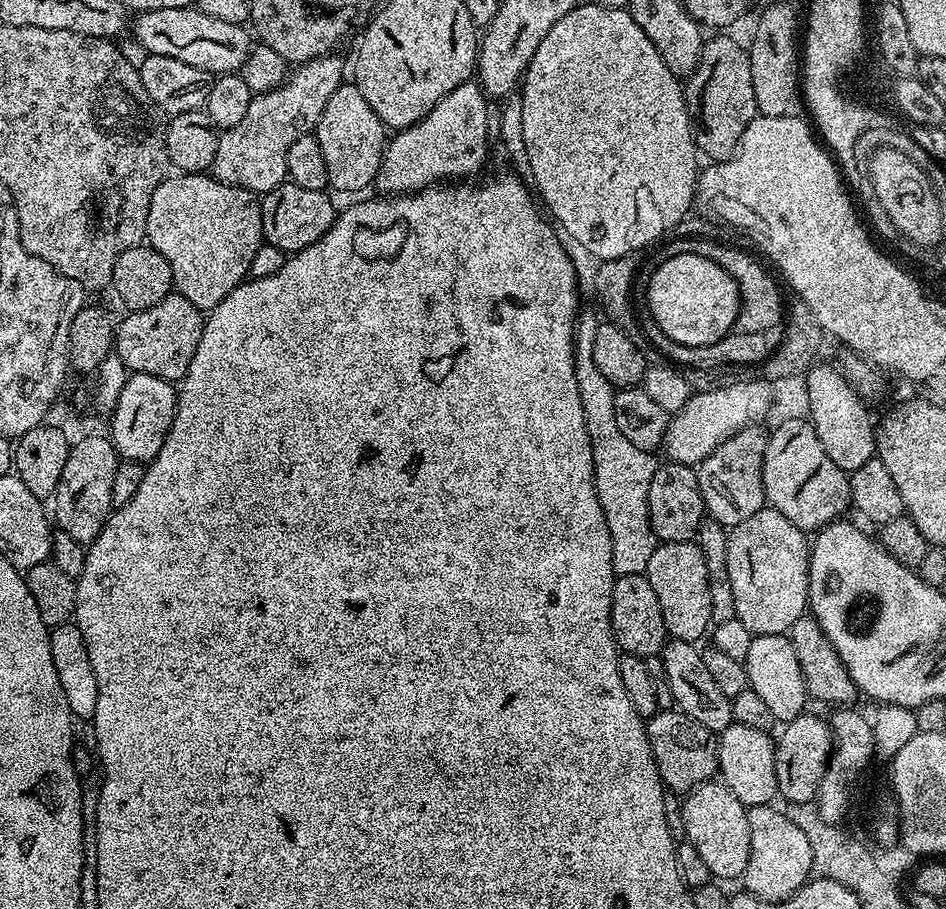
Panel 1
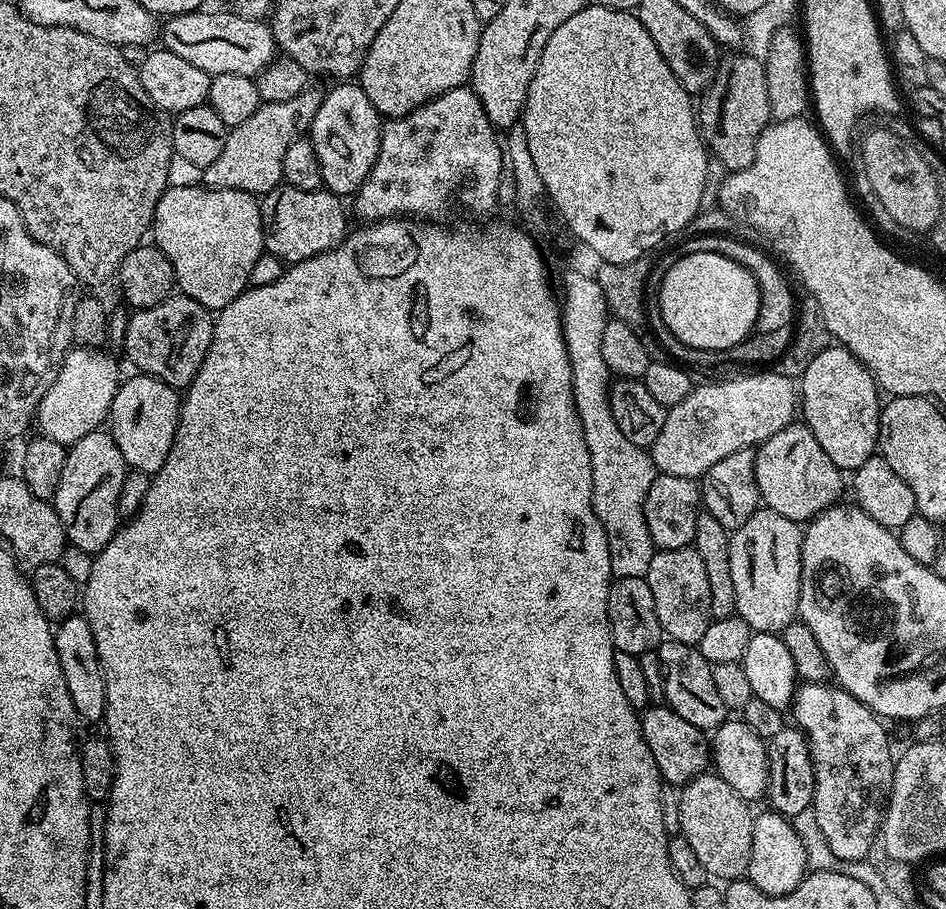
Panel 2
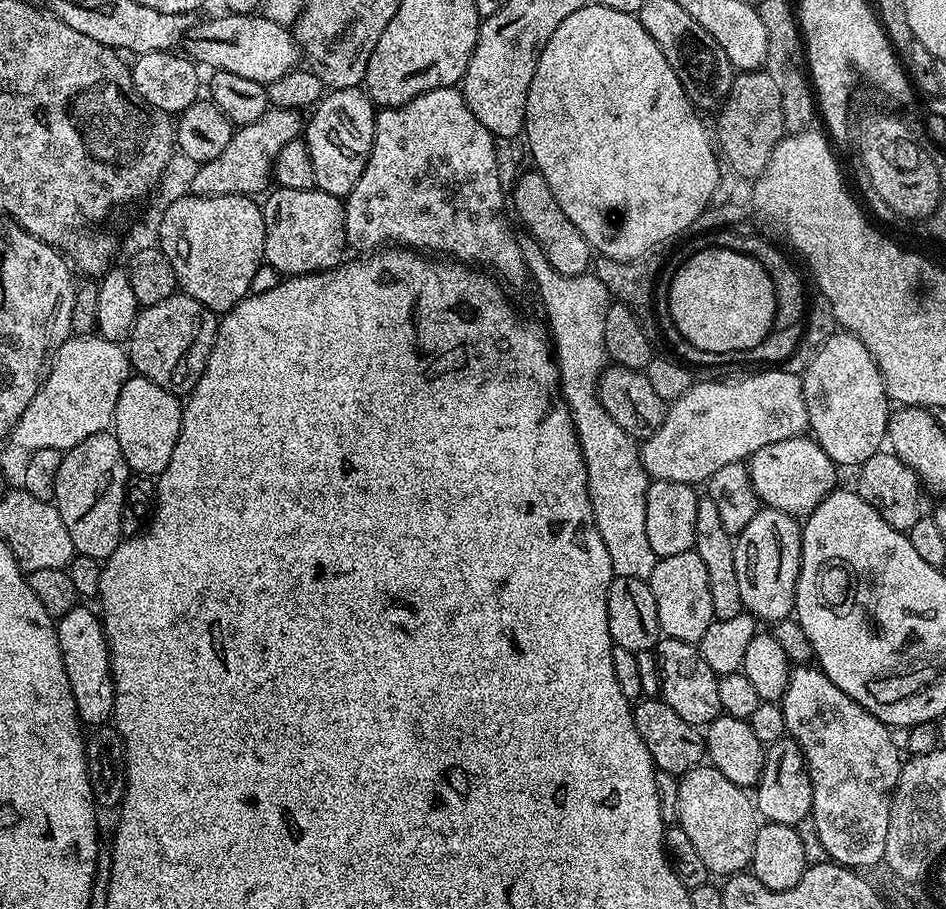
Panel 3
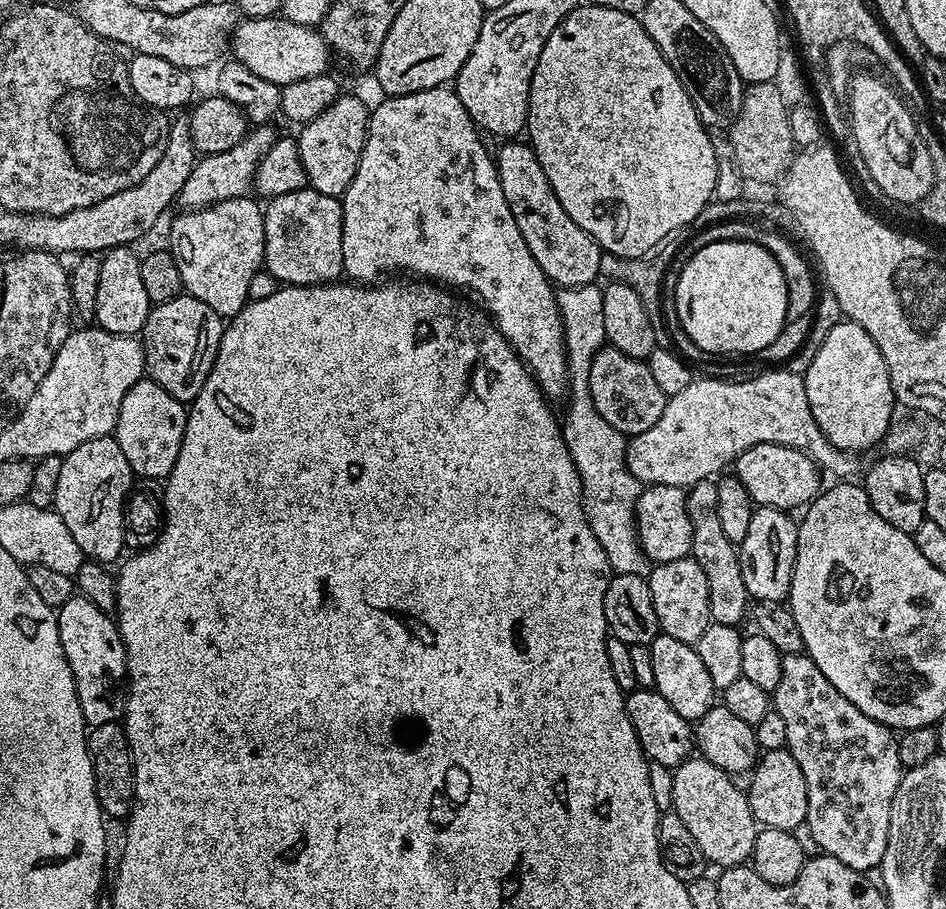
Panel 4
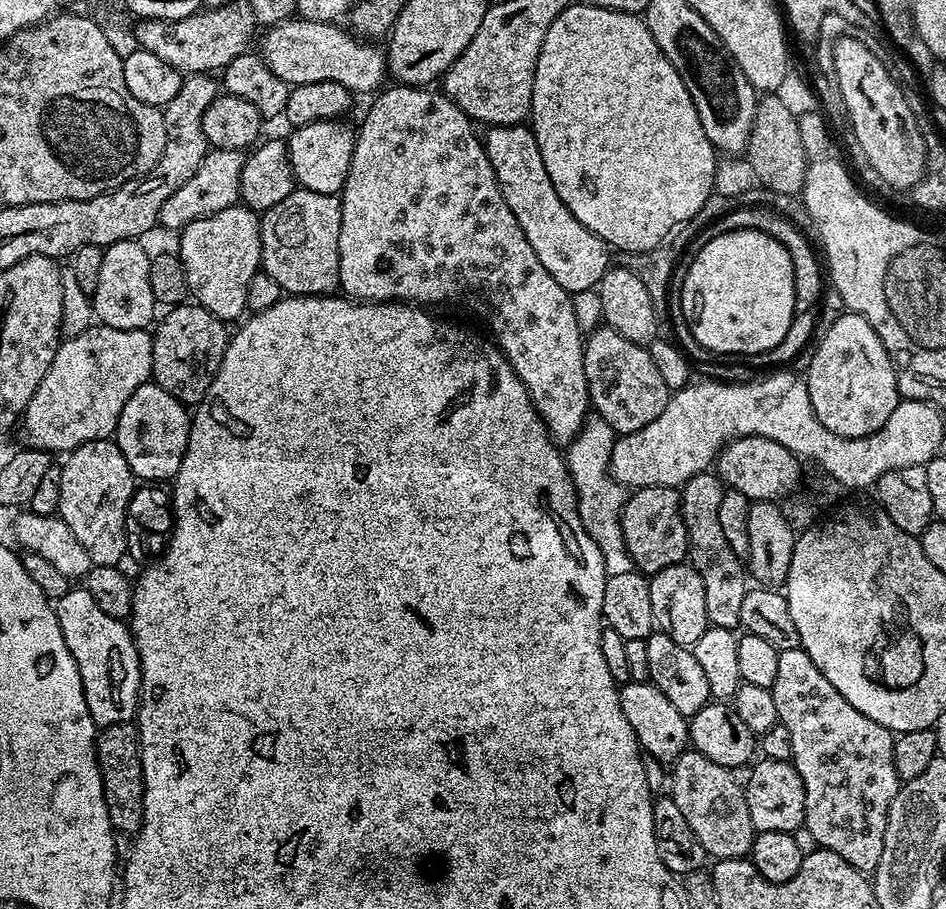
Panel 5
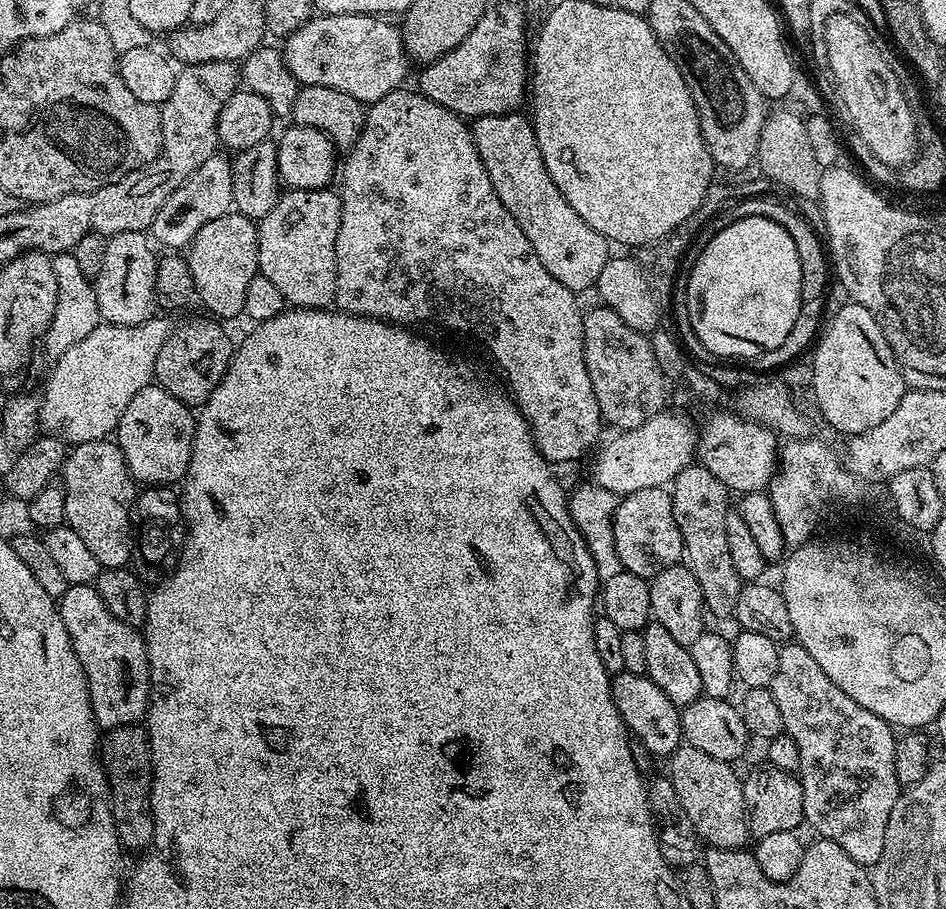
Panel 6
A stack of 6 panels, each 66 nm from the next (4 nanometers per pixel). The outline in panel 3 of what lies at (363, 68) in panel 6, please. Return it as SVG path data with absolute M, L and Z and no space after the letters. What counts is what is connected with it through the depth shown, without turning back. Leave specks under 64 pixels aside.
M263 14L223 15L204 20L201 24L199 21L188 29L186 52L197 65L205 64L208 70L238 74L250 78L250 82L267 86L293 71L299 65L296 63L301 63L302 49L285 25L270 22L270 18Z

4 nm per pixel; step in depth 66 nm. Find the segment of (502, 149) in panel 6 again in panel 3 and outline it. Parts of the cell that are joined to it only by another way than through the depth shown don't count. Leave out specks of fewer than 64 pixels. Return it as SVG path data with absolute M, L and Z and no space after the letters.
M529 170L521 174L520 181L513 188L511 185L510 204L511 207L512 204L516 207L521 222L528 227L528 232L532 235L529 237L539 244L550 266L554 266L560 276L583 276L589 271L594 260L594 249L586 242L578 226L574 226L574 222L570 222L566 214L562 214L562 206L554 202L554 194L540 172Z

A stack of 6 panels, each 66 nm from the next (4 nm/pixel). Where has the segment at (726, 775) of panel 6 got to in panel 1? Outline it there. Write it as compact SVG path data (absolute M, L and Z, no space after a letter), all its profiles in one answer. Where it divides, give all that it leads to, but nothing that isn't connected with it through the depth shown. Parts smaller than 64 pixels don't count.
M711 780L685 795L682 816L687 843L705 860L709 875L722 882L743 877L752 837L747 807L722 782Z

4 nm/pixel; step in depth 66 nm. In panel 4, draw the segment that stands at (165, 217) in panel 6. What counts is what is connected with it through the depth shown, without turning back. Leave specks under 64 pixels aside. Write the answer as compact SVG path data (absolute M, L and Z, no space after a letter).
M271 123L257 124L244 135L238 146L222 150L222 154L201 155L194 170L190 170L190 178L186 178L186 186L182 186L178 197L179 207L184 210L209 208L212 204L226 202L230 198L248 196L253 191L252 179L258 170L258 162L262 162L266 150L270 150L270 146L278 138L278 132L272 127Z

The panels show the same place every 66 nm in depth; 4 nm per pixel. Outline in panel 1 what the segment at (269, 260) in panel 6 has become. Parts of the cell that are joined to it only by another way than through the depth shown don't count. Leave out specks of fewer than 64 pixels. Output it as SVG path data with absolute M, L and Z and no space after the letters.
M291 182L279 184L274 190L263 193L260 213L264 243L278 246L278 250L291 254L301 252L306 246L318 242L318 238L330 230L338 215L338 208L332 205L331 198L333 199L327 191L306 190Z

